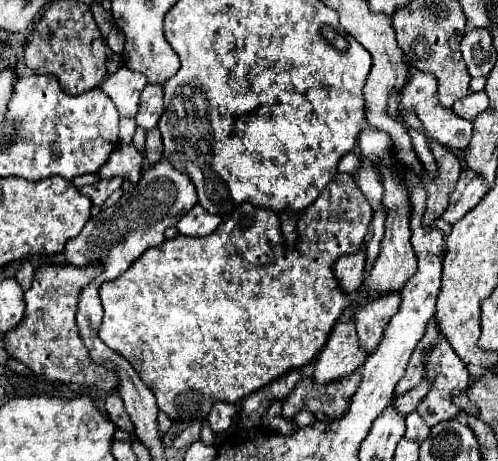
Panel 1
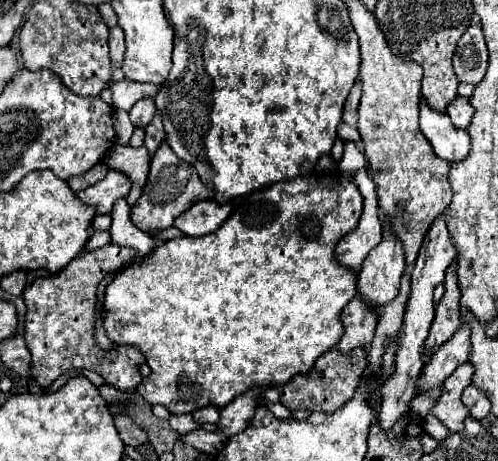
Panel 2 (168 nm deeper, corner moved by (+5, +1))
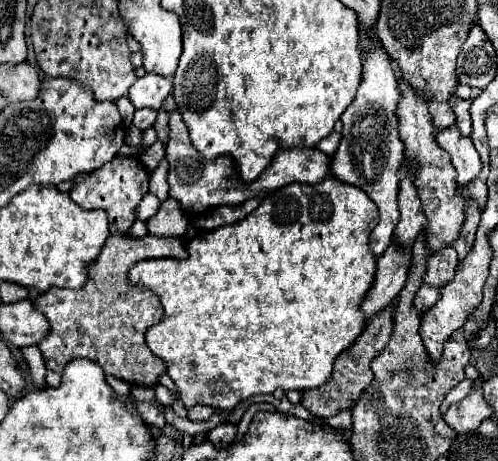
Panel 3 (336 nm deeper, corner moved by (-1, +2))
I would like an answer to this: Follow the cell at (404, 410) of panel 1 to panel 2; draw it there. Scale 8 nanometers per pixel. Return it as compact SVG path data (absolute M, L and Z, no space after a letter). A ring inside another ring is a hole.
M459 326L459 330L449 338L449 342L445 342L431 358L429 364L425 364L419 380L417 380L417 392L421 390L431 390L439 384L445 382L445 378L449 374L453 374L453 370L465 362L469 362L469 354L471 354L471 328L469 326Z

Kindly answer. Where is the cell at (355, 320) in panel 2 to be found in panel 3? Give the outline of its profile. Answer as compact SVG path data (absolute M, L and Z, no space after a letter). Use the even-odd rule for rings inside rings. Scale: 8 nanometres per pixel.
M395 245L387 247L385 253L377 259L375 281L361 301L363 305L359 307L367 319L387 309L395 301L397 293L405 285L409 265L411 265L411 251L401 251Z

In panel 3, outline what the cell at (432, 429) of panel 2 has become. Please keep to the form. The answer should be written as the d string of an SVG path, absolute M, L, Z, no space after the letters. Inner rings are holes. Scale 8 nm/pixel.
M464 379L457 386L453 387L440 406L441 413L444 414L453 403L457 403L465 398L470 393L472 387L472 381L469 379Z

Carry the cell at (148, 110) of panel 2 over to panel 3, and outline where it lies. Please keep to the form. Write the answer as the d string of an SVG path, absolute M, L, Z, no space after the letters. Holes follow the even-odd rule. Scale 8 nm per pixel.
M137 109L135 111L135 119L133 119L133 125L141 131L153 127L155 123L155 117L157 117L157 111L155 109Z

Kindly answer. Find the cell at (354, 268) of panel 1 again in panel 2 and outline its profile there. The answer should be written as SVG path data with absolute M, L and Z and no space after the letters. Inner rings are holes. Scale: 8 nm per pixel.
M369 166L353 172L351 180L363 196L363 216L359 220L359 226L337 244L335 254L339 264L359 272L367 254L381 242L383 226L379 220L379 204L377 204L379 198L375 192L375 182Z

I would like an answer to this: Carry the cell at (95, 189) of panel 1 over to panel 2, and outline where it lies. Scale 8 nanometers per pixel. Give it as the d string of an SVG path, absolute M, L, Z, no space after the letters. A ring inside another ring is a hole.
M109 170L103 180L85 190L79 190L77 198L81 198L83 204L93 206L97 214L111 214L113 202L119 198L127 198L129 190L131 190L131 180L117 170Z

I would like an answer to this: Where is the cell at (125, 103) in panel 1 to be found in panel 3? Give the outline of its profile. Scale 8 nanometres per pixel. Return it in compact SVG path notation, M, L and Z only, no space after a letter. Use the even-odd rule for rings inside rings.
M151 73L151 75L143 75L131 85L129 101L133 103L135 109L143 109L143 107L159 109L169 93L171 93L171 79Z

